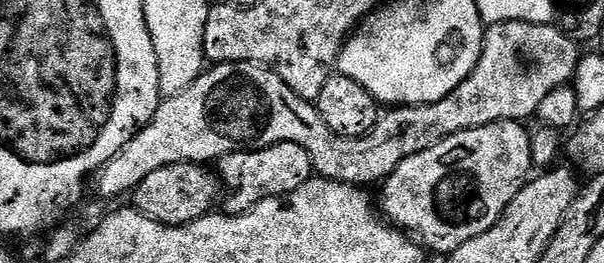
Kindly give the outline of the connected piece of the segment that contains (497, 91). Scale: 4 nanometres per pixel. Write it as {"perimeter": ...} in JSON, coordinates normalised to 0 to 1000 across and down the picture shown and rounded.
{"perimeter":[[[823,84],[801,118],[798,213],[785,274],[778,274],[778,289],[765,304],[765,319],[758,319],[745,365],[704,403],[657,403],[644,414],[631,430],[619,490],[598,525],[555,510],[523,422],[522,384],[493,365],[493,350],[487,350],[487,335],[480,335],[480,319],[474,319],[474,304],[467,304],[455,266],[429,251],[425,236],[366,236],[333,281],[321,319],[315,319],[315,335],[272,373],[250,456],[167,639],[157,681],[159,707],[169,749],[199,753],[204,738],[217,741],[225,707],[235,700],[242,669],[248,669],[248,654],[262,654],[262,639],[275,639],[281,624],[344,624],[349,601],[363,608],[397,570],[432,570],[454,548],[480,540],[507,563],[517,601],[517,643],[528,673],[609,715],[614,692],[634,696],[652,654],[652,639],[666,624],[666,608],[692,593],[692,578],[705,578],[705,563],[719,563],[719,548],[752,517],[762,494],[881,449],[897,380],[904,380],[917,335],[939,327],[949,308],[962,217],[962,179],[944,137],[937,137],[925,95]]]}

